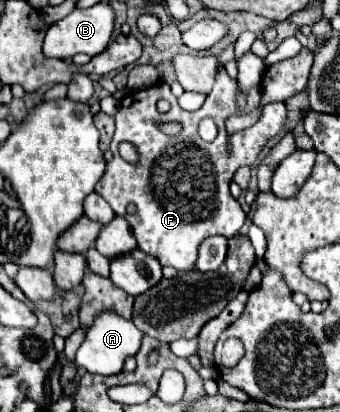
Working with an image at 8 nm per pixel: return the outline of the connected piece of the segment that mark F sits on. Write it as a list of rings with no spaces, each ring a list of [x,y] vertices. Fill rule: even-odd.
[[[221,68],[213,92],[195,112],[183,110],[169,86],[165,82],[159,82],[155,86],[143,88],[141,92],[127,92],[115,114],[117,130],[111,142],[113,160],[107,162],[107,170],[97,182],[95,192],[109,202],[117,216],[125,216],[125,220],[133,228],[139,248],[145,254],[157,258],[163,266],[173,266],[179,272],[189,272],[195,268],[197,250],[205,238],[215,234],[227,234],[227,238],[233,238],[239,234],[245,212],[231,196],[229,182],[239,166],[251,166],[257,160],[267,140],[279,134],[287,120],[287,108],[283,102],[261,106],[261,90],[259,86],[253,88],[247,94],[247,106],[243,112],[259,108],[261,116],[251,128],[235,132],[231,140],[231,154],[227,154],[229,138],[225,132],[225,120],[233,114],[239,114],[239,110],[235,108],[235,92],[237,82],[227,76],[225,68]],[[161,98],[171,102],[171,110],[165,114],[157,110],[157,100]],[[207,116],[213,118],[215,124],[219,124],[219,134],[213,142],[203,142],[197,134],[199,122]],[[155,120],[179,120],[183,124],[181,138],[169,138],[167,134],[159,132]],[[121,142],[131,142],[137,146],[141,156],[137,164],[129,164],[119,156]],[[129,200],[133,200],[137,206],[135,214],[125,212],[125,204]]]

